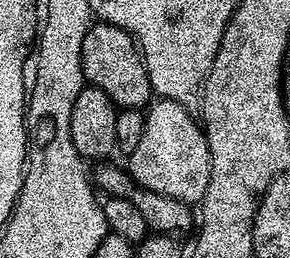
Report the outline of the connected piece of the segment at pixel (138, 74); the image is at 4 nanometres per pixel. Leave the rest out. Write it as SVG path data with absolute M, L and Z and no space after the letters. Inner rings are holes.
M98 21L91 24L90 29L84 35L82 44L82 76L89 84L96 86L108 99L112 99L115 106L124 109L142 109L149 106L152 101L152 90L148 71L143 54L140 52L140 46L131 34L124 32L120 27L110 25L106 21Z

